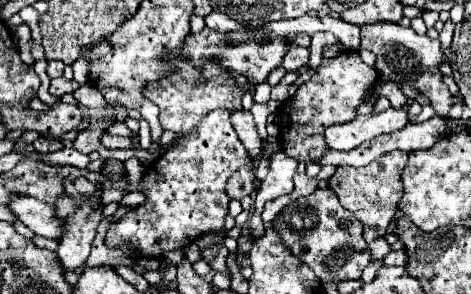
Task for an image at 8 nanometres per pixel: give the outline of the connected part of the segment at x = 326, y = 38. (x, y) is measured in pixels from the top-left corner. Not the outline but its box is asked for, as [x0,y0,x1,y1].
[309,33,341,69]

